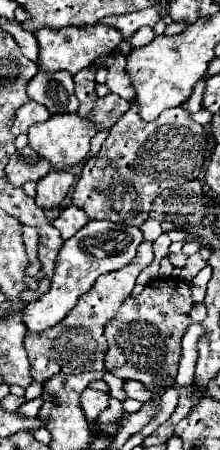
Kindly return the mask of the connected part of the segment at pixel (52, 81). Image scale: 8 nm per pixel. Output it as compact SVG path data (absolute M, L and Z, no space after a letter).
M66 70L60 72L38 72L28 82L28 96L46 106L50 114L60 112L76 112L78 110L78 98L74 96L74 82L72 74Z

